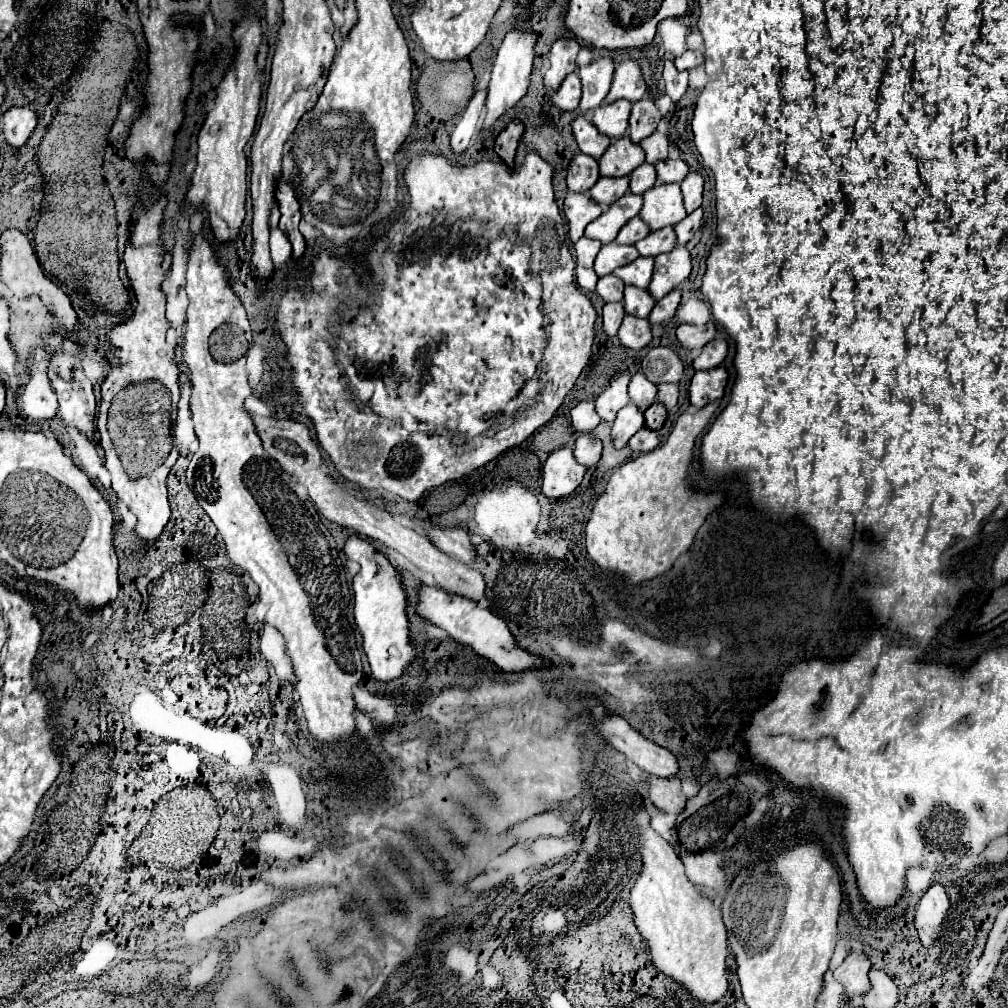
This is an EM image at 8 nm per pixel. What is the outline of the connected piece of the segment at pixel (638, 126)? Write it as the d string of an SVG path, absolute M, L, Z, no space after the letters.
M642 97L632 105L632 115L630 115L630 139L634 143L640 143L644 137L652 135L656 131L658 123L662 121L662 113L656 109L652 97Z

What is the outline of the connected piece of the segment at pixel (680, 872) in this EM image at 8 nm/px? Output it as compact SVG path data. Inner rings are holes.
M644 805L636 809L630 823L640 835L642 871L630 891L628 903L634 915L634 925L648 945L648 959L658 973L676 981L692 999L700 1003L716 1003L728 991L728 941L722 913L688 881L682 859L676 855L674 847L650 827Z

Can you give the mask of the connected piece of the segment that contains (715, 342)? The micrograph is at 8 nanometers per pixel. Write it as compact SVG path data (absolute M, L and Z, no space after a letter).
M716 337L716 339L712 339L708 345L702 347L702 353L692 361L692 367L694 367L696 371L698 371L698 369L718 367L718 365L726 359L726 353L728 353L728 343L726 343L726 339Z

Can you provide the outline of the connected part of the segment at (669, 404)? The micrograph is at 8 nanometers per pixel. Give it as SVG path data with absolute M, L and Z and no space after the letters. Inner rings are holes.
M662 383L662 385L658 385L656 401L660 405L664 405L666 409L672 409L676 405L676 401L678 401L678 385L676 383Z

